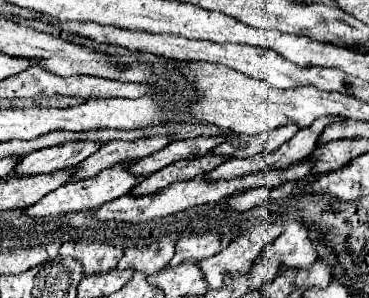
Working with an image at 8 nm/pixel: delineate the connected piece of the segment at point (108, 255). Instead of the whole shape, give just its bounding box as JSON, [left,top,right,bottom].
[60,241,124,275]

